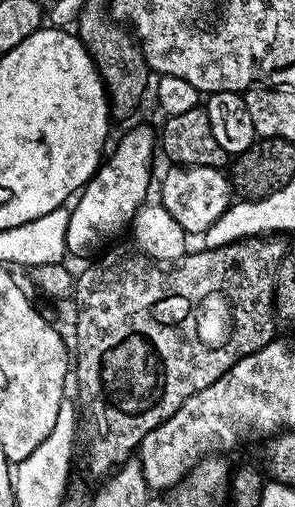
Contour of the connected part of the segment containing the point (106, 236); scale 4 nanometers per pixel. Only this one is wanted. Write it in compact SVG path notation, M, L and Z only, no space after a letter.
M136 125L116 145L116 150L101 164L91 177L87 185L80 190L75 198L76 206L71 206L68 214L68 226L66 227L66 250L76 257L88 257L92 259L101 251L107 250L108 245L120 232L127 230L132 224L134 215L140 206L149 200L148 188L152 185L152 156L158 153L158 137L148 125Z

